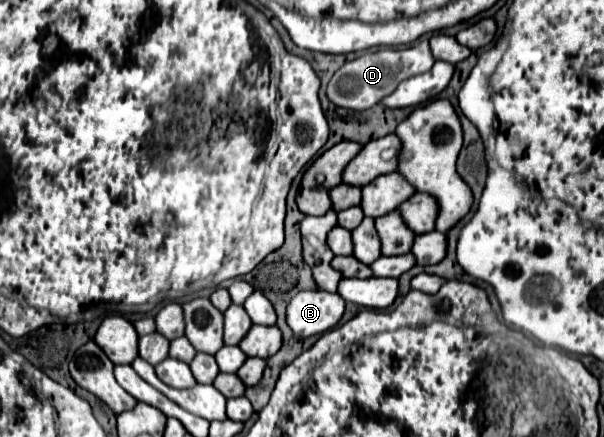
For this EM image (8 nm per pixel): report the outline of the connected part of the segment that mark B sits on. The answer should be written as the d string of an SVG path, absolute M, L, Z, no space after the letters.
M324 290L298 292L288 308L286 322L296 336L316 336L338 324L344 314L344 300Z

